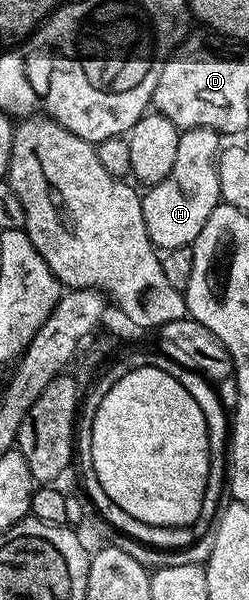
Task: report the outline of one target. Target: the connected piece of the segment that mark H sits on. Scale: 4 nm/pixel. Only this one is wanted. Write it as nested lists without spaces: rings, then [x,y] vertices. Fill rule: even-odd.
[[[189,129],[180,133],[171,172],[142,195],[146,231],[156,249],[166,252],[194,245],[213,208],[220,205],[220,149],[221,136],[213,129]]]

